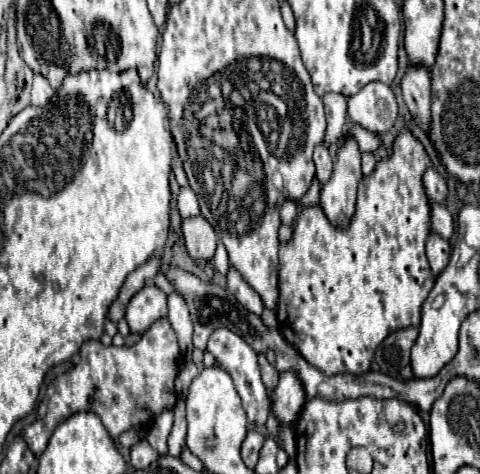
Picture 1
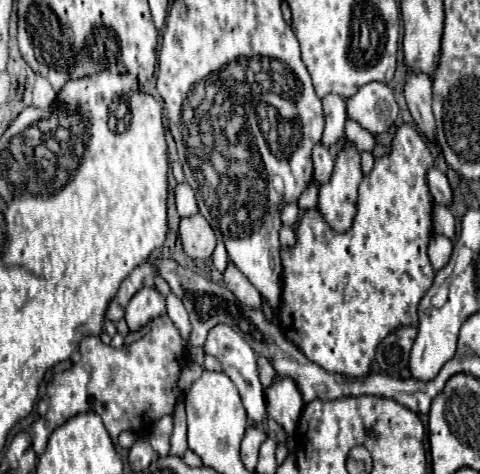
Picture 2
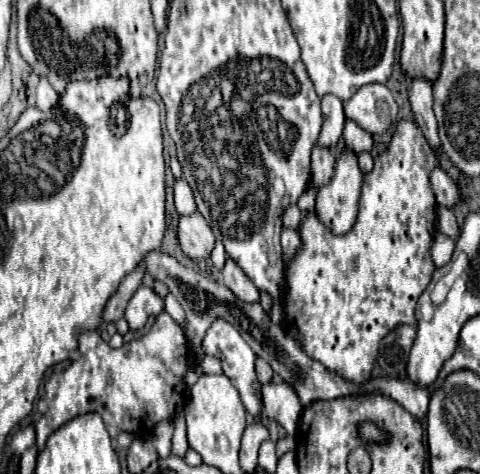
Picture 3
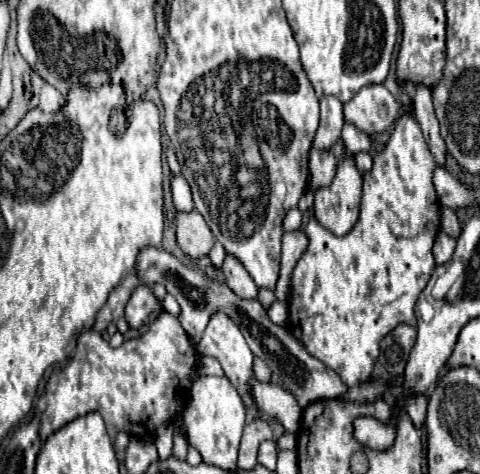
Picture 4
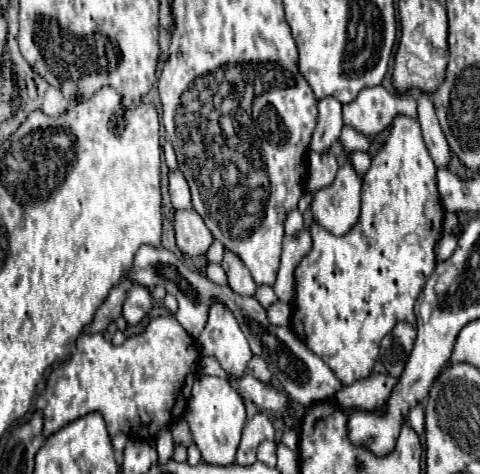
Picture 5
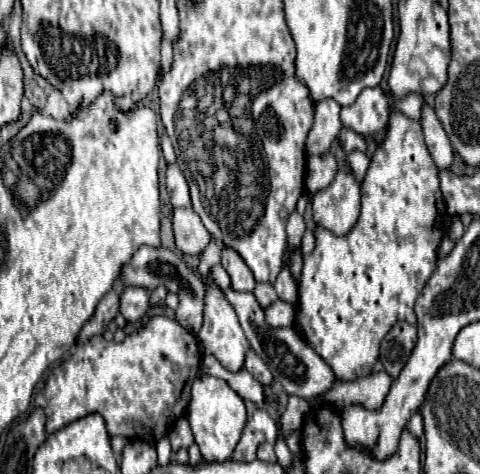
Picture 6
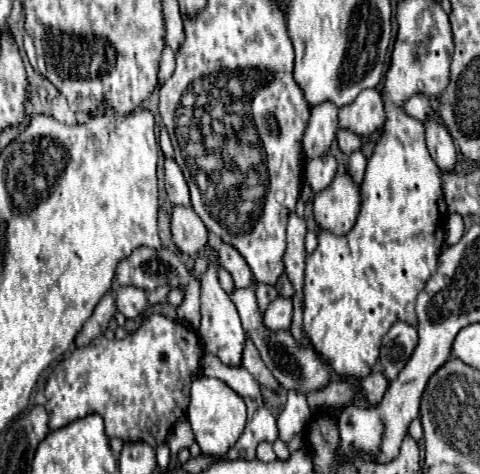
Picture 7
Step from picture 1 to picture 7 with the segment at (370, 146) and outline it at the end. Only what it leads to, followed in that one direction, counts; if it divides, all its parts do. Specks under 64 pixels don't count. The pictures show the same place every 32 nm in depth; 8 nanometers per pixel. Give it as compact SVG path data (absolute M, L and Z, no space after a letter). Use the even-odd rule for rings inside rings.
M338 130L336 140L338 140L338 148L340 148L346 156L352 154L354 150L360 150L360 148L362 148L360 138L358 138L354 132L350 132L350 130Z

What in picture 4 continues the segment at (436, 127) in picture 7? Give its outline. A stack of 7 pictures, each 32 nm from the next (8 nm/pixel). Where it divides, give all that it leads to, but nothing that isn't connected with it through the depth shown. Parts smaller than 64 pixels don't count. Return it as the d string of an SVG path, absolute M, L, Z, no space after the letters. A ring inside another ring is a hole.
M418 84L416 86L416 96L412 98L414 102L414 116L422 128L422 134L424 134L424 140L436 160L438 166L444 166L444 160L446 160L446 144L440 136L440 126L438 126L438 120L436 120L436 114L434 114L434 108L432 108L432 90Z

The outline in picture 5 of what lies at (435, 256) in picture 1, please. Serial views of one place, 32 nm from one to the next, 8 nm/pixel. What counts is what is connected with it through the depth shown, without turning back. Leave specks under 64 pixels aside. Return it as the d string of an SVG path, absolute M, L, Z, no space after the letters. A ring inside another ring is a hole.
M444 232L442 238L440 238L440 242L438 242L438 246L436 246L436 258L438 260L450 258L452 252L454 252L454 248L456 248L456 238L450 236L448 232Z

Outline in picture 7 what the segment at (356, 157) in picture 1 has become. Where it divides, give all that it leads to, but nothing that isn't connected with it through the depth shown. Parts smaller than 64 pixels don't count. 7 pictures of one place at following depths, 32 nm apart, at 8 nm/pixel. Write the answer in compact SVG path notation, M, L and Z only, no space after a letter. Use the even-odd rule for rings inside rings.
M340 174L326 190L314 196L312 204L316 224L322 230L342 236L354 226L360 212L360 190L348 174Z

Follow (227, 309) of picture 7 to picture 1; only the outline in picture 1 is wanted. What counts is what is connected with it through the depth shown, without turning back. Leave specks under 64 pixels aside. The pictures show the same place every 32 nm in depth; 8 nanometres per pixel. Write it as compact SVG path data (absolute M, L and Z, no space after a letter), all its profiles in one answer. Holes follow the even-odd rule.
M216 328L216 332L212 332L212 336L208 338L206 352L212 352L212 356L218 360L218 364L232 376L232 382L234 382L240 398L242 398L244 408L268 408L270 398L268 398L266 386L260 380L258 354L240 336L236 336L228 328Z

